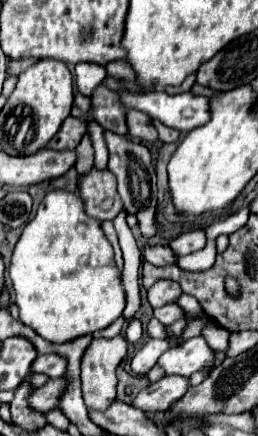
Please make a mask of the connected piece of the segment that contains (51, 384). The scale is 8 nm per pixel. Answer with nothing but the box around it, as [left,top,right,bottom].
[28,378,64,412]

